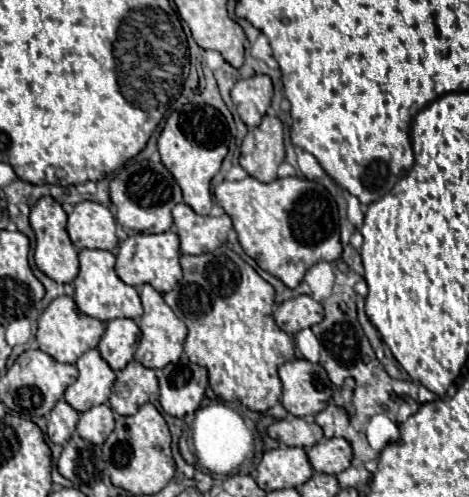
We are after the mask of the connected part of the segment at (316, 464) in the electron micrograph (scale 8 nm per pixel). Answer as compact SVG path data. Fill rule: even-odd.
M323 439L307 449L307 457L317 473L337 475L351 465L353 449L345 439Z

